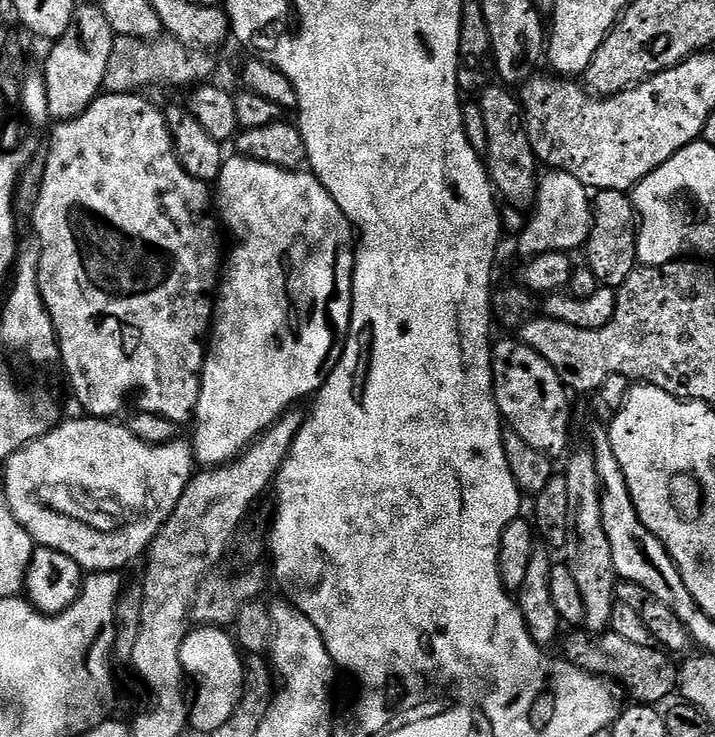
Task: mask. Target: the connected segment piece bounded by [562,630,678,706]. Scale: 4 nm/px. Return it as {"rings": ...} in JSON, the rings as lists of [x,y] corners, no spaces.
{"rings":[[[572,630],[568,637],[565,635],[563,659],[569,660],[586,672],[609,672],[638,704],[659,705],[668,695],[675,693],[678,688],[678,668],[671,664],[669,653],[659,647],[647,648],[634,646],[634,642],[626,642],[626,638],[614,634],[611,630],[599,636],[587,630]]]}

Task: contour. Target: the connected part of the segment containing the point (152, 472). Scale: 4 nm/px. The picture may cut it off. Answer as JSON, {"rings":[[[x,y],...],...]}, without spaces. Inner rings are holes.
{"rings":[[[83,418],[84,420],[68,420],[58,423],[52,431],[45,433],[44,436],[30,442],[24,448],[18,450],[12,457],[3,461],[4,484],[2,491],[6,494],[6,502],[14,514],[14,518],[25,530],[30,533],[33,541],[39,547],[49,548],[55,552],[66,554],[76,563],[85,573],[95,574],[97,572],[116,572],[127,566],[131,560],[136,560],[147,553],[154,537],[160,533],[160,527],[168,521],[174,506],[182,498],[186,490],[188,481],[194,475],[194,453],[191,443],[187,439],[177,438],[168,444],[147,444],[142,442],[142,438],[134,438],[130,430],[123,423],[113,422],[108,418]]]}

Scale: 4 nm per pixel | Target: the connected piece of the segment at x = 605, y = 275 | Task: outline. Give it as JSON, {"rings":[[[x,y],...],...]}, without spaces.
{"rings":[[[618,190],[597,191],[592,201],[592,229],[590,238],[586,245],[588,260],[586,266],[598,278],[598,282],[605,288],[618,290],[630,278],[630,274],[636,271],[638,261],[636,258],[636,233],[638,231],[638,217],[636,208],[632,205],[632,197],[628,192],[619,192]]]}

